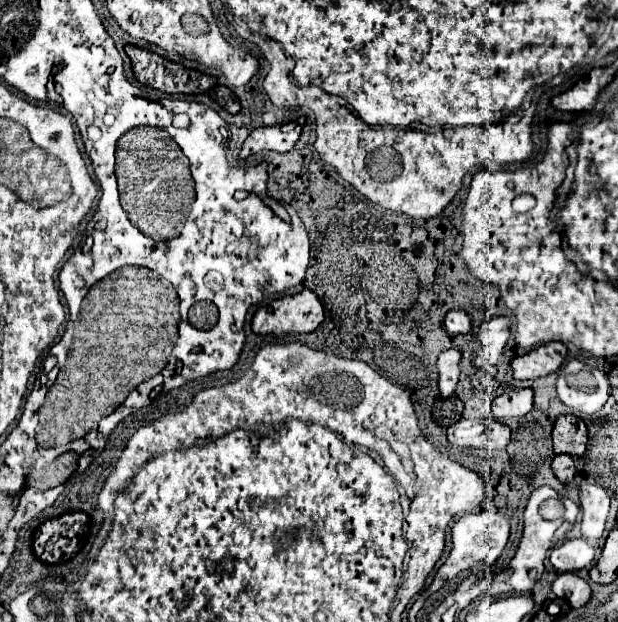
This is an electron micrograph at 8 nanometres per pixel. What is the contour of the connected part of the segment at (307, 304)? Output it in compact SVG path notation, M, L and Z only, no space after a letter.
M303 290L295 296L279 298L253 316L255 334L287 334L313 332L323 322L323 304L319 298Z

